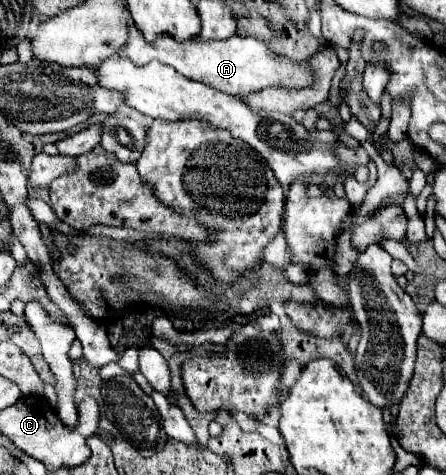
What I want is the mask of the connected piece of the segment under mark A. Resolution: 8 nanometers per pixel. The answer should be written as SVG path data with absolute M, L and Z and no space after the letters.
M129 28L129 44L119 48L119 56L127 56L133 64L149 64L151 60L159 60L161 64L173 66L177 72L187 76L189 80L203 82L215 90L247 96L249 92L257 92L269 86L287 86L287 88L303 88L311 84L311 70L305 62L293 62L285 56L275 56L269 48L255 38L231 36L227 40L187 40L179 42L171 34L161 34L153 42L147 42L139 28Z

